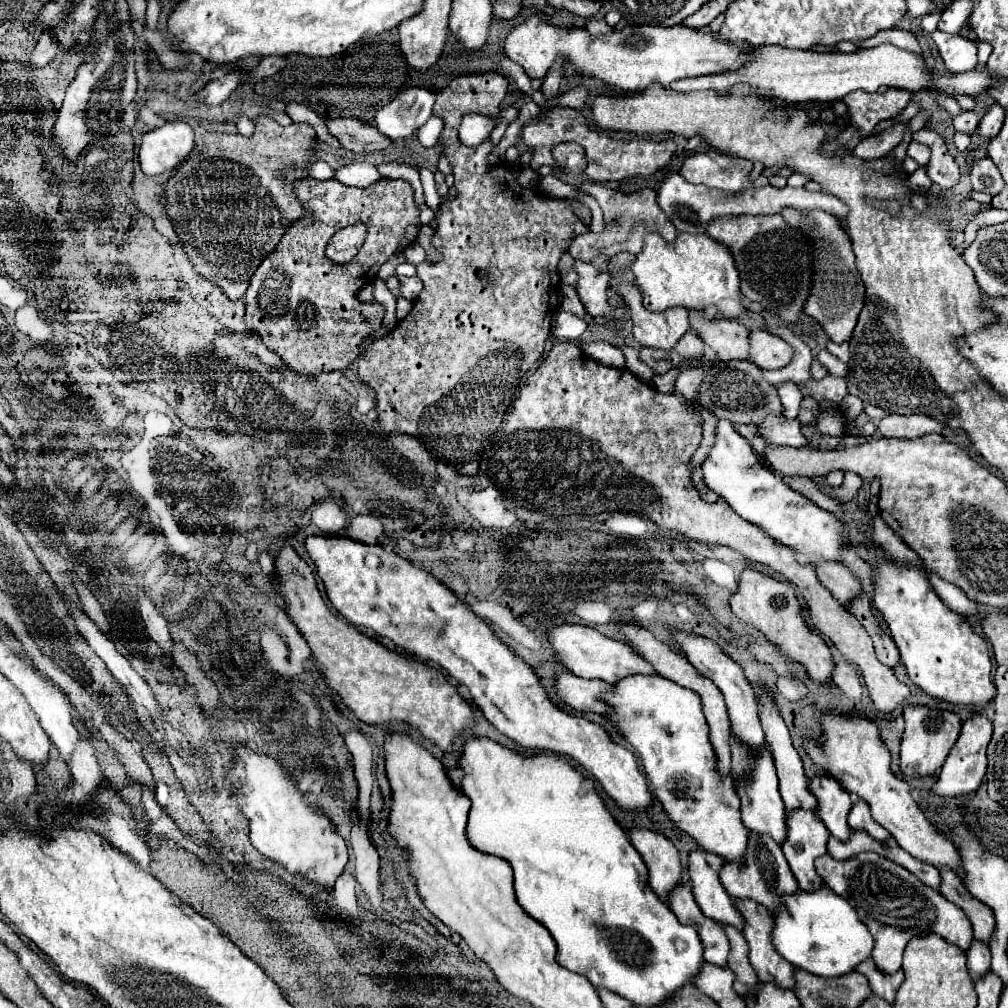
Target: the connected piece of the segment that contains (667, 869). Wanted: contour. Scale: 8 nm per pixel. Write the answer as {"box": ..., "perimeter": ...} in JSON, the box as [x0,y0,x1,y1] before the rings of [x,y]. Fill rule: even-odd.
{"box":[631,829,683,901],"perimeter":[[[633,829],[631,843],[643,857],[649,869],[649,885],[661,901],[667,901],[675,887],[681,885],[683,867],[677,847],[663,837],[647,829]]]}

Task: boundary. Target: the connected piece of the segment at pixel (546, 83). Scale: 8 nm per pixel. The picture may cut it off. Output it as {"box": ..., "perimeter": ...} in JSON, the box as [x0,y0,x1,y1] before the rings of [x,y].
{"box":[541,61,563,95],"perimeter":[[[557,61],[557,65],[547,73],[547,77],[543,79],[543,87],[541,87],[541,91],[543,93],[553,93],[553,95],[557,95],[559,93],[559,87],[561,87],[561,77],[563,77],[563,65],[561,65],[561,61]]]}

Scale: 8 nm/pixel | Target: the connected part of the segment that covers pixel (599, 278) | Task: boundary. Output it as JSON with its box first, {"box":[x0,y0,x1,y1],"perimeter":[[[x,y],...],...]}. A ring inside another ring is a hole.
{"box":[575,261,611,317],"perimeter":[[[575,261],[577,271],[577,295],[585,305],[589,315],[595,317],[609,317],[611,305],[607,303],[607,289],[611,283],[611,275],[605,271],[595,269],[591,263]]]}

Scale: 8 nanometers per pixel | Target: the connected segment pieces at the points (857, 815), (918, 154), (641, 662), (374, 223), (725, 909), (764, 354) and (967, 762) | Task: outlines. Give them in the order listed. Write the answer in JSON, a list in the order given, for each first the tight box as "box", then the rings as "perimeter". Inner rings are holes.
[{"box":[849,801,891,841],"perimeter":[[[859,801],[857,805],[853,805],[849,813],[849,825],[855,831],[867,831],[875,841],[887,841],[891,837],[889,831],[871,817],[869,805],[865,801]]]},{"box":[907,141,931,165],"perimeter":[[[911,141],[909,149],[907,149],[907,155],[913,157],[915,161],[919,161],[921,165],[925,165],[929,161],[929,157],[931,157],[931,147],[929,145],[923,145],[919,141]]]},{"box":[549,625,657,685],"perimeter":[[[561,625],[549,631],[549,639],[553,649],[557,651],[557,657],[565,669],[575,673],[577,677],[585,679],[603,679],[611,685],[619,683],[625,677],[631,675],[651,675],[657,673],[649,661],[645,661],[637,651],[633,651],[629,645],[609,639],[597,629],[583,627],[583,625]]]},{"box":[245,177,421,375],"perimeter":[[[309,177],[309,179],[301,179],[301,181],[297,181],[297,185],[295,185],[295,193],[297,193],[297,197],[301,199],[301,203],[305,205],[307,213],[303,215],[303,219],[299,219],[299,221],[297,221],[297,223],[283,235],[283,239],[279,241],[277,249],[275,249],[275,251],[273,251],[273,253],[259,265],[259,269],[253,273],[253,277],[251,277],[251,285],[249,285],[247,293],[245,293],[245,325],[247,325],[247,329],[251,329],[251,331],[263,341],[263,345],[265,345],[269,351],[275,351],[279,357],[283,357],[283,361],[289,363],[289,369],[291,369],[291,371],[301,373],[301,375],[317,375],[317,373],[323,373],[323,371],[337,371],[337,369],[345,369],[345,367],[349,367],[349,365],[359,357],[363,339],[365,339],[365,337],[373,337],[375,329],[379,327],[381,319],[385,317],[385,307],[379,305],[379,303],[361,303],[361,301],[357,299],[357,291],[359,291],[361,287],[365,287],[367,283],[371,283],[371,281],[377,277],[379,267],[381,267],[391,255],[401,253],[405,247],[409,247],[409,245],[415,241],[421,223],[419,223],[417,207],[415,207],[415,201],[413,201],[413,189],[411,189],[411,185],[409,185],[407,181],[403,181],[403,179],[379,179],[377,183],[373,183],[373,185],[369,185],[369,187],[365,187],[365,189],[359,189],[359,187],[347,187],[347,185],[339,183],[337,179],[319,181],[319,179],[311,179],[311,177]],[[359,219],[363,219],[363,223],[365,223],[367,229],[369,229],[367,239],[365,239],[365,243],[363,243],[363,253],[359,253],[359,255],[357,255],[355,259],[351,259],[349,263],[333,263],[333,261],[329,261],[327,255],[325,255],[325,247],[327,247],[329,239],[331,239],[341,227],[359,223]]]},{"box":[689,851,745,929],"perimeter":[[[693,851],[689,855],[689,877],[695,901],[705,917],[721,923],[733,925],[735,929],[743,929],[745,921],[743,915],[735,909],[733,899],[727,895],[725,887],[721,885],[721,857],[709,855],[703,851]]]},{"box":[751,329,795,369],"perimeter":[[[763,329],[751,331],[751,345],[751,361],[755,365],[761,365],[761,369],[783,369],[795,357],[795,349],[785,339]]]},{"box":[931,713,993,797],"perimeter":[[[975,713],[973,717],[969,717],[963,723],[961,735],[959,735],[957,743],[953,745],[947,761],[943,763],[941,773],[931,789],[933,795],[937,795],[937,797],[961,797],[961,795],[975,793],[979,789],[979,785],[983,783],[985,771],[987,771],[987,745],[991,741],[991,733],[993,733],[993,723],[983,713]]]}]

